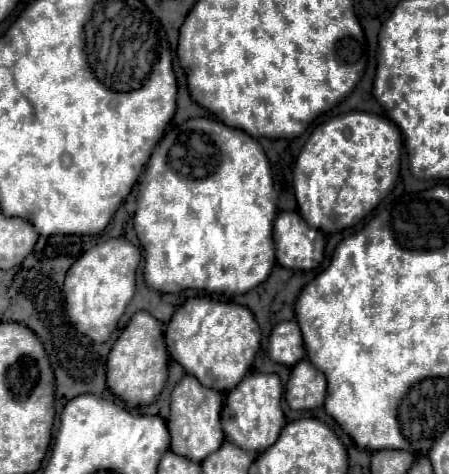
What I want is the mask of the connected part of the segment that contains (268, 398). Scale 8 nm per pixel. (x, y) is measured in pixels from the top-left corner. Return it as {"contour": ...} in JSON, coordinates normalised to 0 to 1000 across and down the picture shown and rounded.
{"contour":[[[577,785],[550,789],[506,831],[501,861],[492,869],[501,924],[550,954],[572,954],[572,958],[590,954],[604,937],[612,937],[612,928],[621,924],[621,911],[635,899],[626,840],[630,840],[630,814],[617,789],[577,789]]]}

